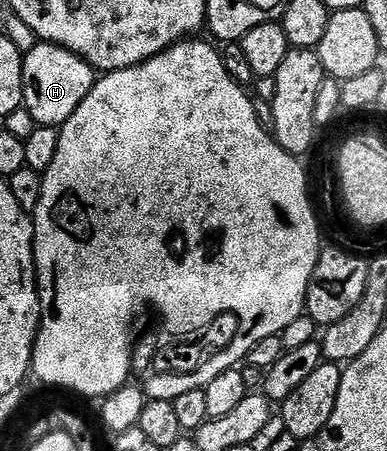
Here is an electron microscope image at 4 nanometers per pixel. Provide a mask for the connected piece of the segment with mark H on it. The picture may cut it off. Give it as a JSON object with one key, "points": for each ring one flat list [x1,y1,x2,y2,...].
{"points":[[37,43,34,51,24,54,22,67,22,91,24,92,24,108,34,115,37,126,64,125,74,111,78,111,78,103,90,95,98,80,97,70,90,63,83,61,74,51,66,47,58,47,47,43]]}

